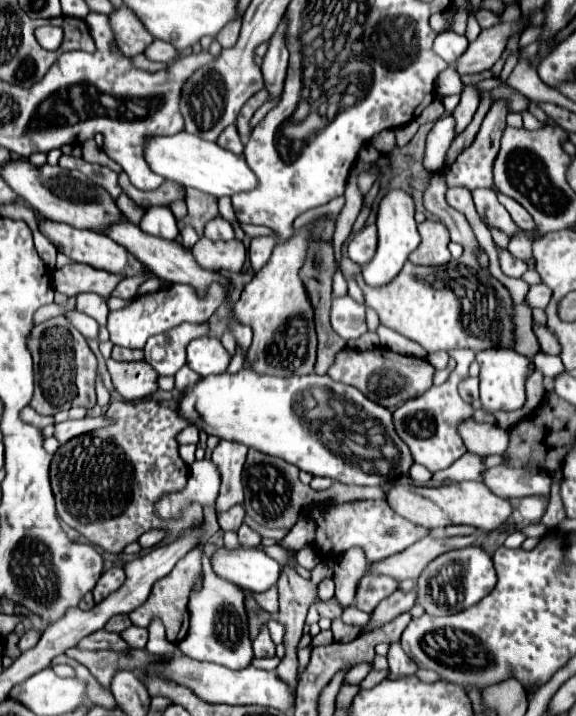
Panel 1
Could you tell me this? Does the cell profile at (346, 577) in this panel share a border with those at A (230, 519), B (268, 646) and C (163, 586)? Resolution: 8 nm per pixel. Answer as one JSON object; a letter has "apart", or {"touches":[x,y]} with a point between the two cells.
{"A":"apart","B":"apart","C":"apart"}

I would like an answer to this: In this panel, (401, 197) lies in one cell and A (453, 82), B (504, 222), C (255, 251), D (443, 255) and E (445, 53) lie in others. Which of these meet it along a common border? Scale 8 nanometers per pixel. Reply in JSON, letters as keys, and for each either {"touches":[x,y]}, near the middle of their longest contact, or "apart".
{"A":"apart","B":"apart","C":"apart","D":{"touches":[418,243]},"E":"apart"}

